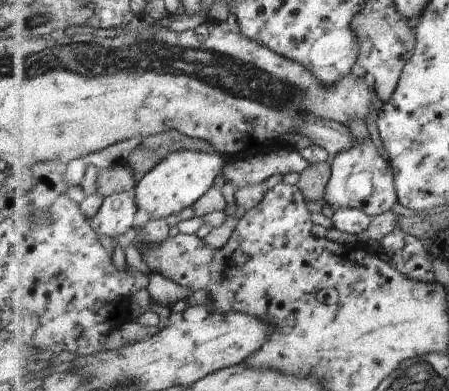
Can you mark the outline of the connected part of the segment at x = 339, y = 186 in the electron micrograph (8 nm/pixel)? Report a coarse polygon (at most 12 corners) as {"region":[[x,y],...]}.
{"region":[[366,122],[332,159],[321,203],[375,218],[399,201],[396,177]]}

